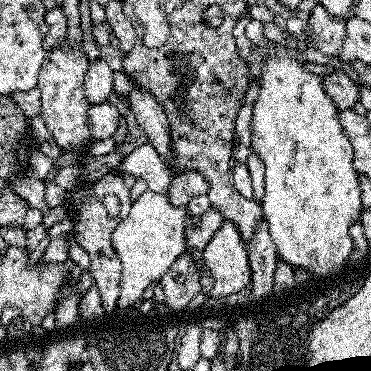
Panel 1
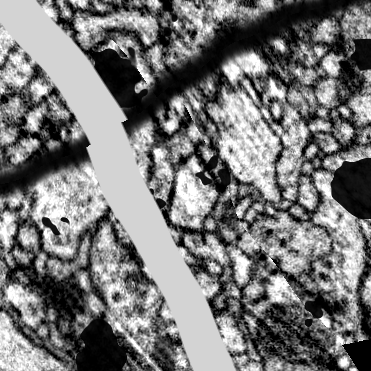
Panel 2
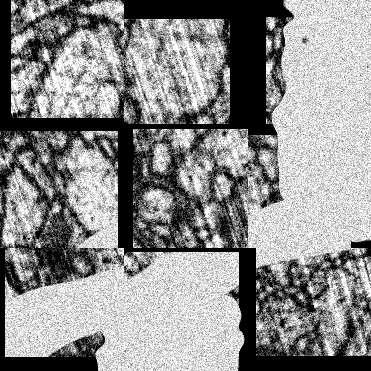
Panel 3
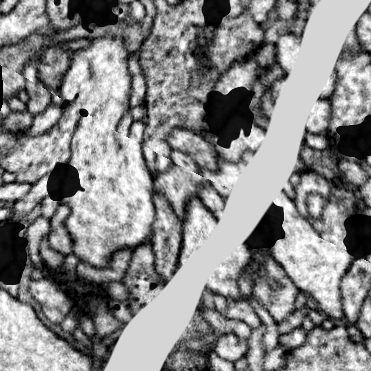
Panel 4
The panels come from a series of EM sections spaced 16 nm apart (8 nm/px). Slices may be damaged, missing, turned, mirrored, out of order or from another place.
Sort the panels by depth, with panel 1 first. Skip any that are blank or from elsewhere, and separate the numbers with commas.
1, 4, 2, 3

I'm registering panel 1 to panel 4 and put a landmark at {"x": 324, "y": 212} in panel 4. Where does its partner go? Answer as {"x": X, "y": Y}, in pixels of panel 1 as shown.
{"x": 104, "y": 211}

